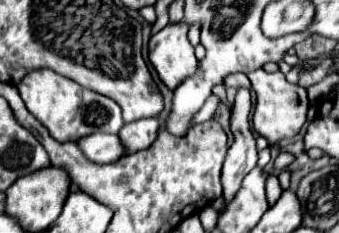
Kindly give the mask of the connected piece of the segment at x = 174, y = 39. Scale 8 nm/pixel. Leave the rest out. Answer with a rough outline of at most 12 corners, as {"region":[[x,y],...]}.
{"region":[[189,25],[149,39],[149,61],[171,91],[197,71]]}

